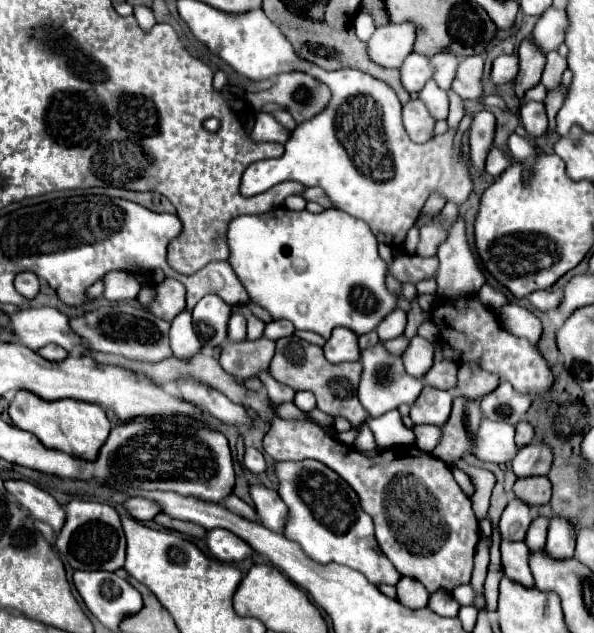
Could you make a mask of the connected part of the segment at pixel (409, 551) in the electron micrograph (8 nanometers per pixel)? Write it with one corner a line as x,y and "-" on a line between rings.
279,416
273,418
263,446
277,462
313,458
347,480
357,492
363,510
375,522
375,538
381,552
401,576
423,582
429,592
437,588
453,590
471,580
475,546
481,538
479,522
471,510
471,498
463,494
443,460
415,446
395,446
381,450
375,458
367,458
353,450
353,446
327,436
313,422
283,420

